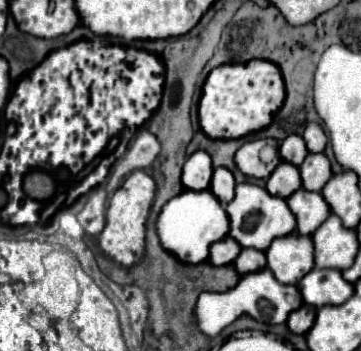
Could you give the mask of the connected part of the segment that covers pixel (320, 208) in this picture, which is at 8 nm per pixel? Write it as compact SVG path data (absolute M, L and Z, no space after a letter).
M298 189L296 193L292 193L286 199L286 203L290 205L290 211L296 215L298 235L312 235L318 229L318 225L322 225L330 215L330 207L326 205L324 197L306 189Z

